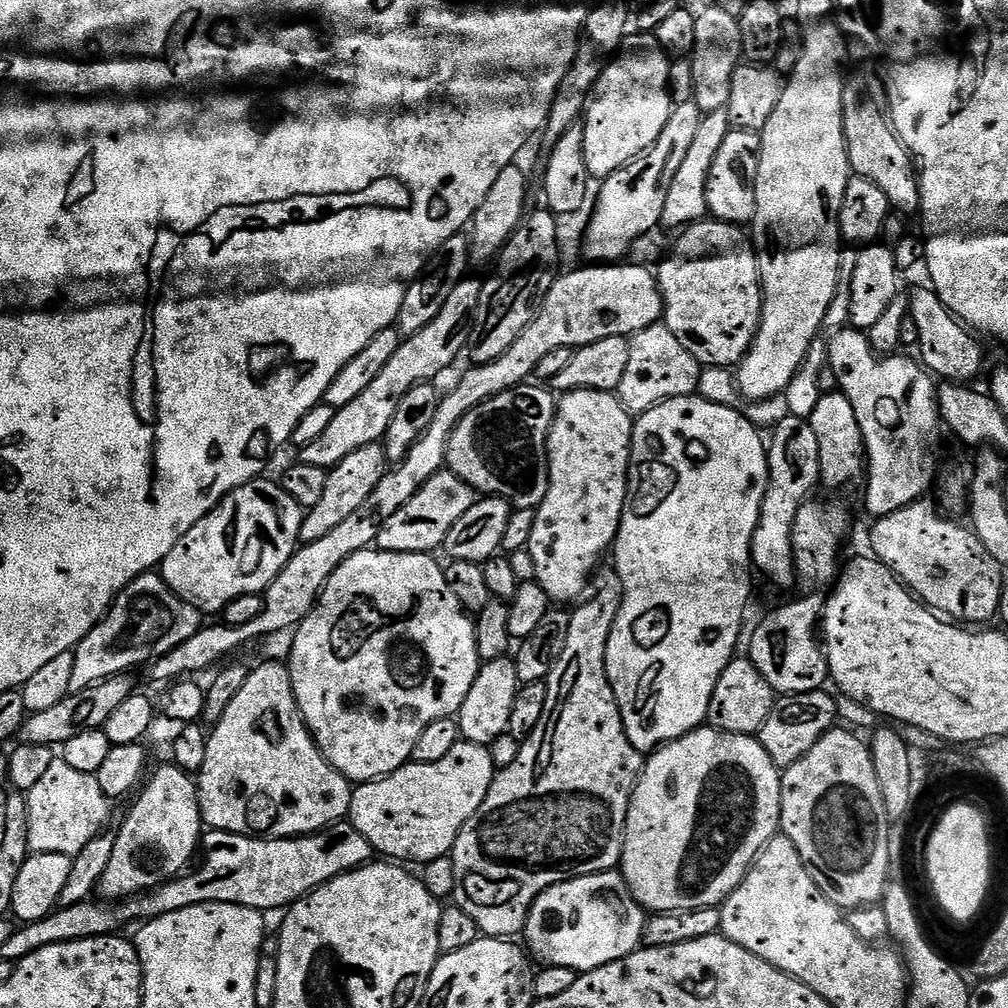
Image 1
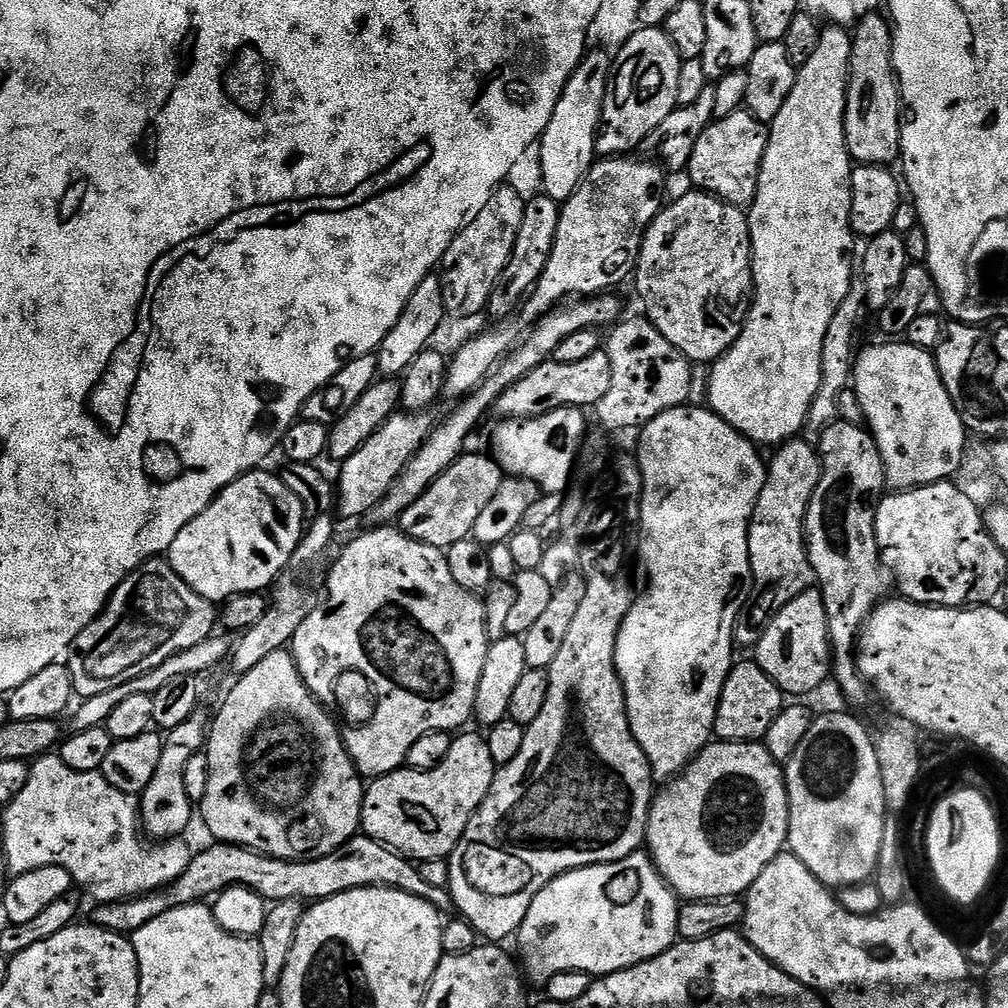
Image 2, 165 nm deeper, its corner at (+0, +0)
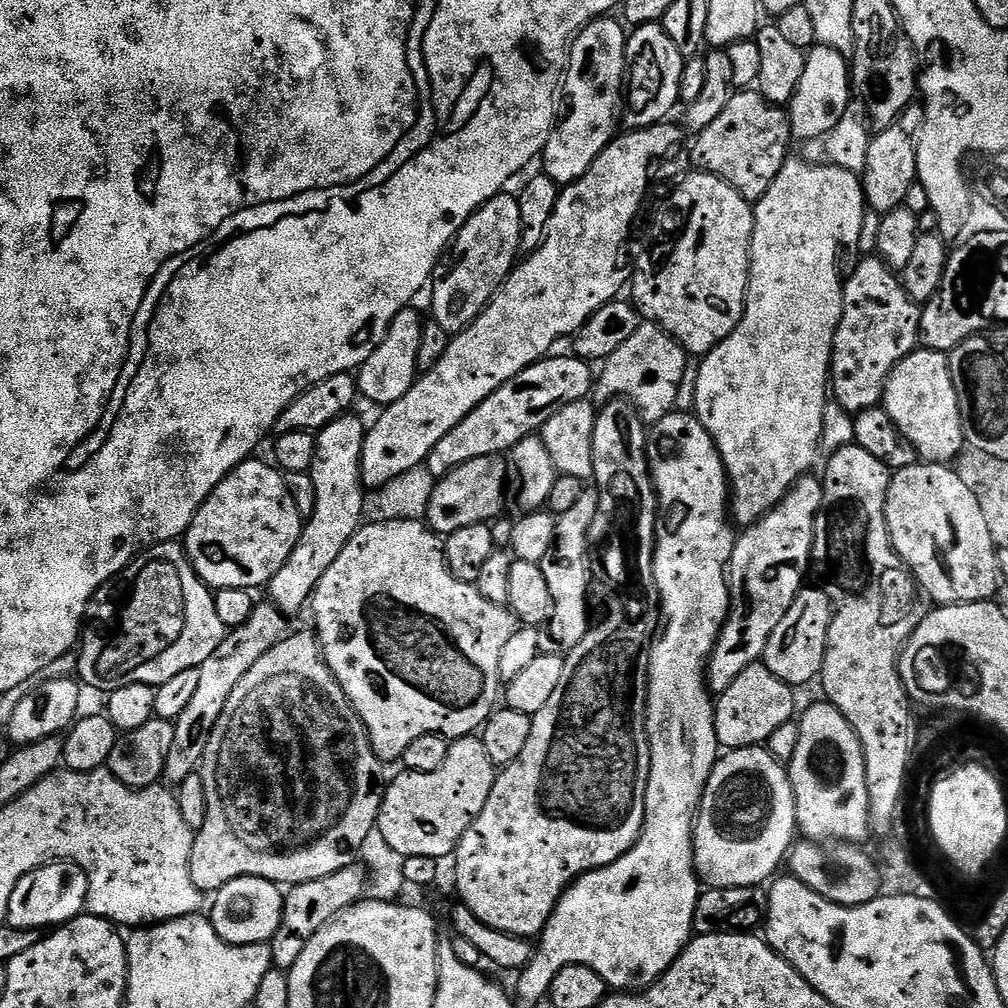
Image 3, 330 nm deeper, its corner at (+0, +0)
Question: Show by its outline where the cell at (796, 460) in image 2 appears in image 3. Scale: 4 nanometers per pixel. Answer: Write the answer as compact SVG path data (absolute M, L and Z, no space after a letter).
M809 474L803 476L796 485L790 489L782 498L782 502L774 505L763 518L754 524L747 525L743 529L744 532L735 537L732 545L732 563L728 565L728 583L730 585L730 603L728 605L728 618L724 622L724 629L718 634L716 644L713 646L712 656L708 659L708 670L706 679L708 681L708 691L712 694L719 694L727 690L734 682L734 678L738 678L738 674L742 674L742 670L746 670L746 666L757 663L763 657L766 650L766 642L770 638L770 634L774 630L774 626L778 626L778 622L782 622L782 618L786 614L786 610L790 610L790 606L796 601L796 595L800 593L800 589L805 587L806 580L804 575L807 574L808 568L810 572L810 561L812 560L812 535L816 533L816 515L822 506L822 498L824 497L824 485L819 479L815 480L815 475Z

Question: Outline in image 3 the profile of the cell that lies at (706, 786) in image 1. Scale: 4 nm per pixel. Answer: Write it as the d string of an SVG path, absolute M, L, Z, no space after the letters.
M764 746L725 751L706 782L692 831L696 874L701 881L710 888L754 888L763 885L777 875L776 867L785 863L797 836L796 799L785 765L777 762Z

